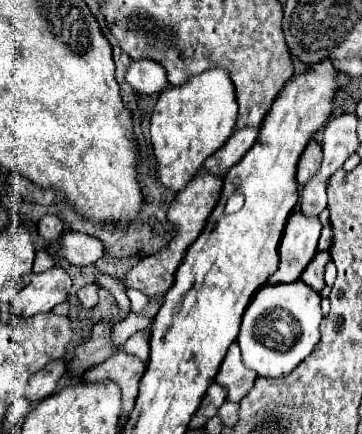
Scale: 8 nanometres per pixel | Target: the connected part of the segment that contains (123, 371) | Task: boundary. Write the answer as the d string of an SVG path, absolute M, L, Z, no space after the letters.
M118 350L102 364L88 368L84 372L84 380L86 382L112 380L114 384L118 384L122 392L122 414L128 416L134 408L134 402L138 396L138 382L144 376L144 372L146 372L146 364L140 358Z

